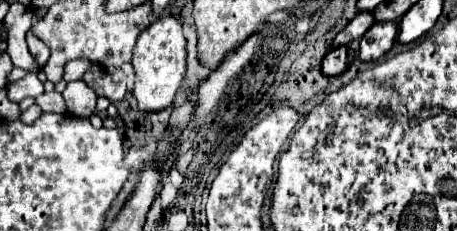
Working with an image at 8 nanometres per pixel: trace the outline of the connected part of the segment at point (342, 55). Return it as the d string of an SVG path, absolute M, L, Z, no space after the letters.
M336 47L324 57L322 69L326 75L340 75L348 69L348 65L352 63L354 57L356 57L356 53L350 47Z

